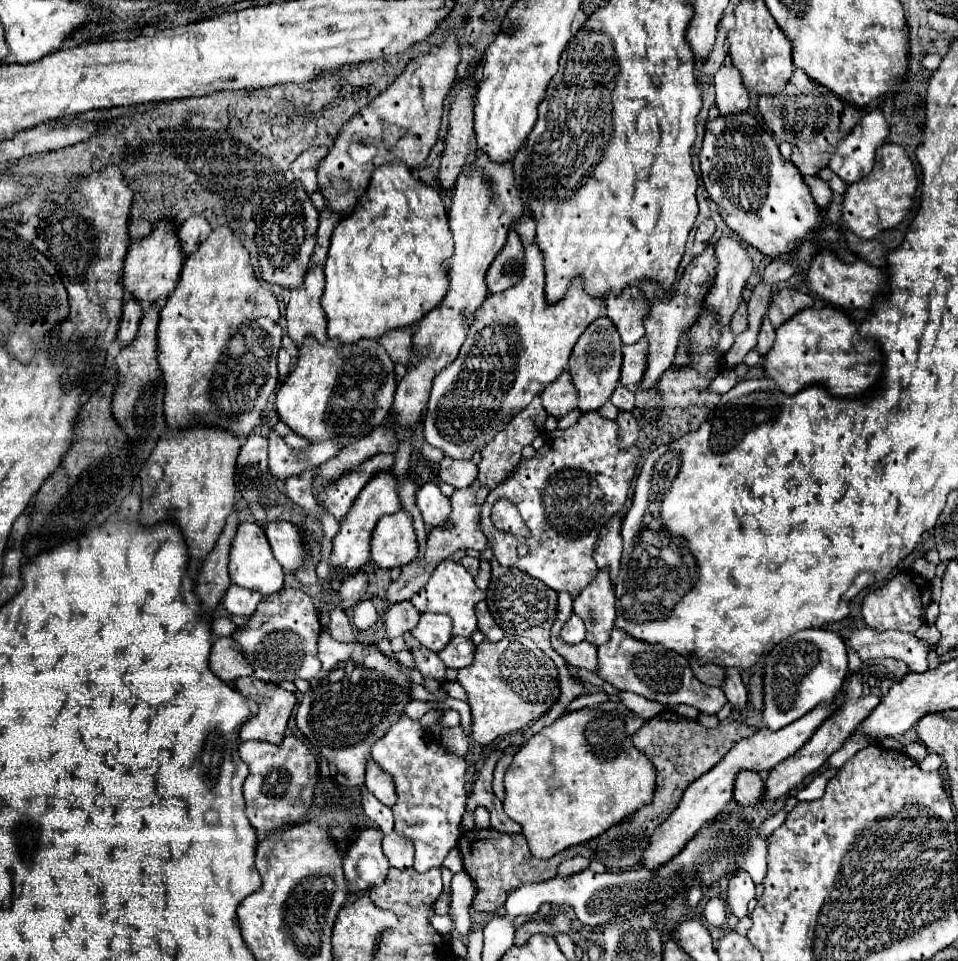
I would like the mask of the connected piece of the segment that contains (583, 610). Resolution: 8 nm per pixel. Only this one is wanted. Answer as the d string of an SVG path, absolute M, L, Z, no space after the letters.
M599 571L595 581L587 585L573 601L575 613L585 621L585 641L593 645L607 643L615 623L615 593L607 571Z

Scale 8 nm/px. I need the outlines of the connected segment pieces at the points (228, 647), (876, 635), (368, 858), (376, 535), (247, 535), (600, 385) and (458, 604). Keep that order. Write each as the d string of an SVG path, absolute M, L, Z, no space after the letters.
M219 637L213 643L209 667L225 683L253 675L253 669L243 657L243 649L239 647L239 643L235 643L233 637Z
M863 627L847 629L843 637L845 643L853 647L863 661L877 657L893 657L905 661L909 669L917 673L929 669L927 655L935 649L927 641L917 639L913 633L907 635L903 631L875 631L871 627Z
M369 827L363 829L351 845L347 857L343 859L343 869L351 893L381 885L385 881L389 859L381 849L381 841L383 833L379 831L379 827Z
M397 511L379 519L371 539L371 559L385 569L405 567L417 557L417 535L413 517L407 511Z
M241 523L237 529L237 535L233 539L231 547L231 557L229 557L229 575L231 581L239 587L257 591L261 595L271 595L279 589L283 589L283 567L275 563L275 557L271 555L271 545L267 543L267 535L257 523Z
M597 317L577 339L571 353L571 361L569 361L569 373L579 391L579 409L583 413L599 409L619 385L619 367L623 363L621 345L623 343L621 343L619 331L609 317Z
M451 559L447 561L441 561L431 579L427 581L427 585L417 593L413 595L411 603L415 605L415 609L419 613L445 613L451 617L453 621L453 635L461 635L461 637L471 637L475 631L479 631L479 625L477 625L477 617L475 617L475 603L483 601L485 599L485 593L475 585L473 577L465 571L465 567L461 563L455 563Z

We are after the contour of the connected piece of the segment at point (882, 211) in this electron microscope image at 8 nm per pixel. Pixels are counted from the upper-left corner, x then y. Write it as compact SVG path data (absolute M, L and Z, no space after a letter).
M885 143L875 153L875 165L869 175L857 183L847 185L843 195L843 215L841 221L845 227L861 239L871 239L879 231L891 229L903 221L903 217L913 207L913 197L917 191L917 175L907 153L893 143Z

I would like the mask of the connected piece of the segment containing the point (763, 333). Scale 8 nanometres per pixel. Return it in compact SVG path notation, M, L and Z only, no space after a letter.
M763 317L763 323L761 323L761 329L759 329L759 343L757 343L759 355L765 355L771 349L773 341L775 341L775 329L769 323L769 319Z

